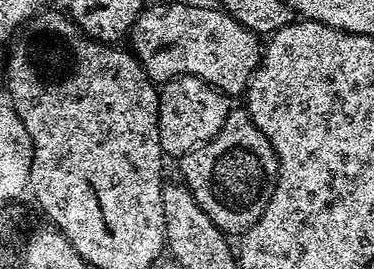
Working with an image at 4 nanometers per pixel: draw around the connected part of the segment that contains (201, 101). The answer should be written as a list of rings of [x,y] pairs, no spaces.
[[[176,76],[159,92],[159,142],[166,157],[180,158],[206,144],[225,124],[231,111],[231,100],[218,88],[213,88],[198,76]]]

